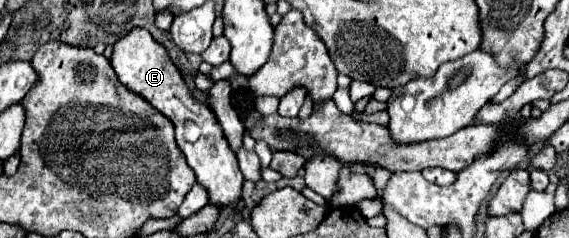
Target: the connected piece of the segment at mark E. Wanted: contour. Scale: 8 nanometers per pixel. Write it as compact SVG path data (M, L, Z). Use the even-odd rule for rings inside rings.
M135 28L131 30L131 34L121 38L113 46L111 66L119 82L125 84L125 88L145 98L155 110L159 110L163 116L167 116L173 122L177 146L185 154L187 164L193 168L197 182L201 182L207 188L209 202L223 208L231 202L241 200L243 174L237 166L235 152L229 148L229 142L213 110L205 102L193 98L187 82L183 80L177 66L171 62L167 50L159 42L155 42L147 30Z

